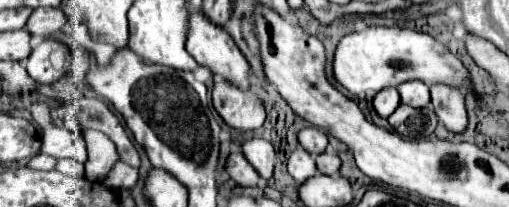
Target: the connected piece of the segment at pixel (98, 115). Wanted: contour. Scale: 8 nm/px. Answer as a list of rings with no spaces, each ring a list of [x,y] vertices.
[[[80,98],[78,106],[80,106],[80,116],[82,116],[82,122],[80,122],[82,128],[104,132],[116,144],[122,162],[134,168],[140,168],[140,156],[134,144],[130,142],[130,138],[126,136],[126,130],[122,128],[116,114],[100,98]]]

